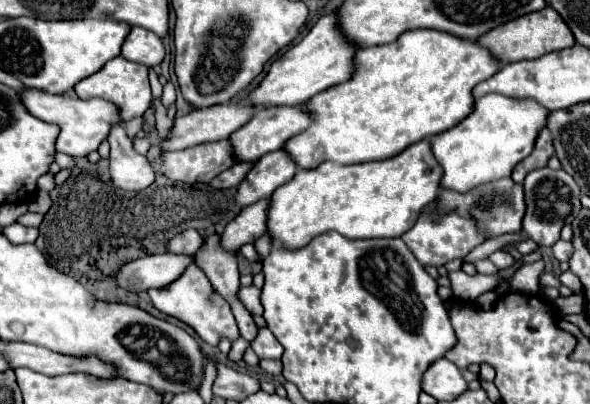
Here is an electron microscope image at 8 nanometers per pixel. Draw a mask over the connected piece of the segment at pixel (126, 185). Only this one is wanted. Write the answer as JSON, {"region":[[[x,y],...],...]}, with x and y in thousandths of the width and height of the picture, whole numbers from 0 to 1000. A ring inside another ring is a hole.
{"region":[[[195,304],[185,329],[188,354],[188,448],[208,473],[242,473],[263,448],[263,428],[249,389],[225,374],[225,354],[215,344],[208,309]]]}

